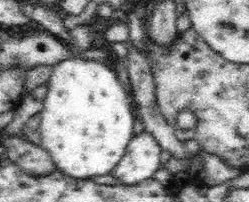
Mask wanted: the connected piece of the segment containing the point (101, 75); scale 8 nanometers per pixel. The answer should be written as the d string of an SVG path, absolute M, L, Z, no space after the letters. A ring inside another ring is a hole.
M65 59L53 67L48 80L48 91L37 114L40 117L40 144L53 159L57 171L75 179L91 179L112 174L123 158L127 145L132 140L133 116L127 98L126 88L119 82L118 74L104 62L93 59Z

